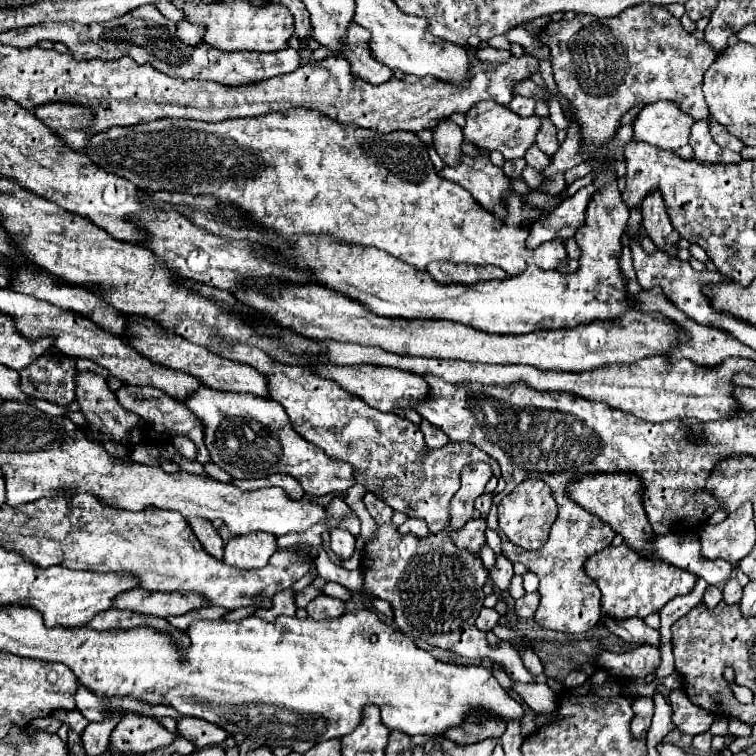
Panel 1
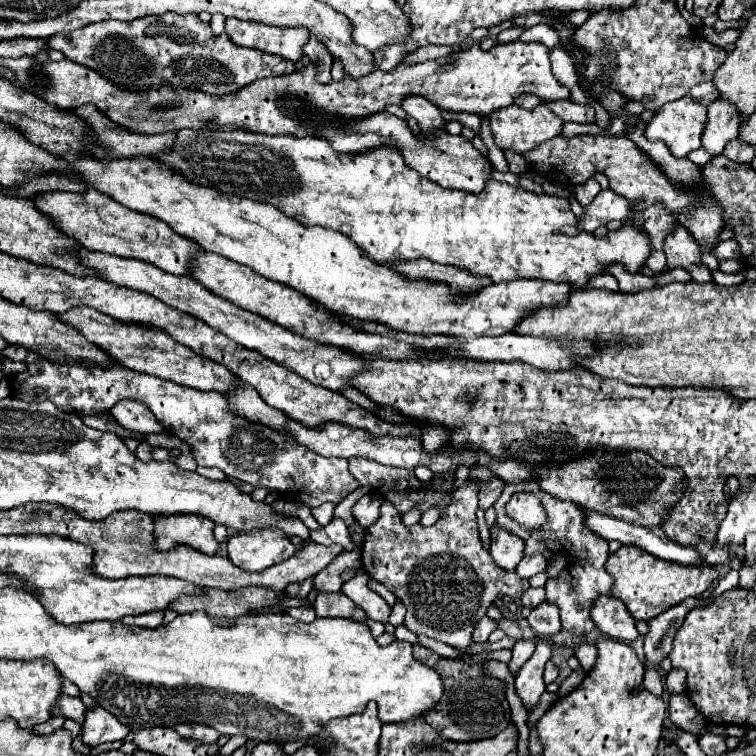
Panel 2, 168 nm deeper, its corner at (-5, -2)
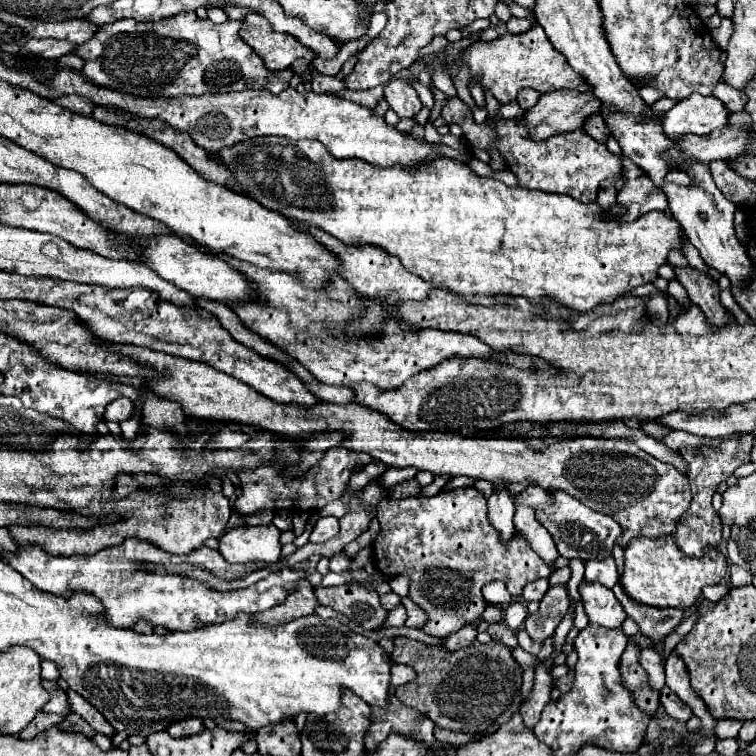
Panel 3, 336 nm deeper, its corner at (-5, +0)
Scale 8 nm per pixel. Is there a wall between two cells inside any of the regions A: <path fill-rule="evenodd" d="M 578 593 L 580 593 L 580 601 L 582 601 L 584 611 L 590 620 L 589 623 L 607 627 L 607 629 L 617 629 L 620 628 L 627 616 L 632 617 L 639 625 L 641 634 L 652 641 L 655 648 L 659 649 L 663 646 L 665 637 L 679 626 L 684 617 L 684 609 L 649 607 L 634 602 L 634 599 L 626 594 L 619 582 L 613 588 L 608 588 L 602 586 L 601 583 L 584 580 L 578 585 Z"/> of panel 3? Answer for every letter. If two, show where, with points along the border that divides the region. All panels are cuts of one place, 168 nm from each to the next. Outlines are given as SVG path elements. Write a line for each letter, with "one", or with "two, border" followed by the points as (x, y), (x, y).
A: two, border (612, 588), (613, 595), (627, 615)

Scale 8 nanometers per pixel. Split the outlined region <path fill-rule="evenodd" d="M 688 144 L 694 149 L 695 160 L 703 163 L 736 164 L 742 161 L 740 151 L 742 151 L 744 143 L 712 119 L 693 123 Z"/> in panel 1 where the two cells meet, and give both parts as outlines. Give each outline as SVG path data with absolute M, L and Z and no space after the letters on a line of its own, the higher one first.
M710 119L693 123L688 144L694 149L694 158L703 163L741 163L740 153L719 147L710 135Z
M710 119L710 135L715 140L715 143L728 151L740 153L742 151L744 143L737 139L734 135L731 135L729 131L725 130L717 121Z

